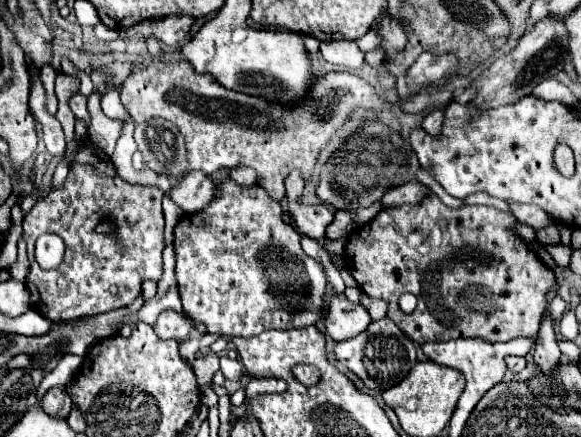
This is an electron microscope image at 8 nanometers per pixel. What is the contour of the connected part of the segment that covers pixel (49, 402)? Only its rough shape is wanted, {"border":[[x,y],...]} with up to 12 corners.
{"border":[[64,386],[44,394],[42,406],[50,416],[66,418],[72,400]]}

